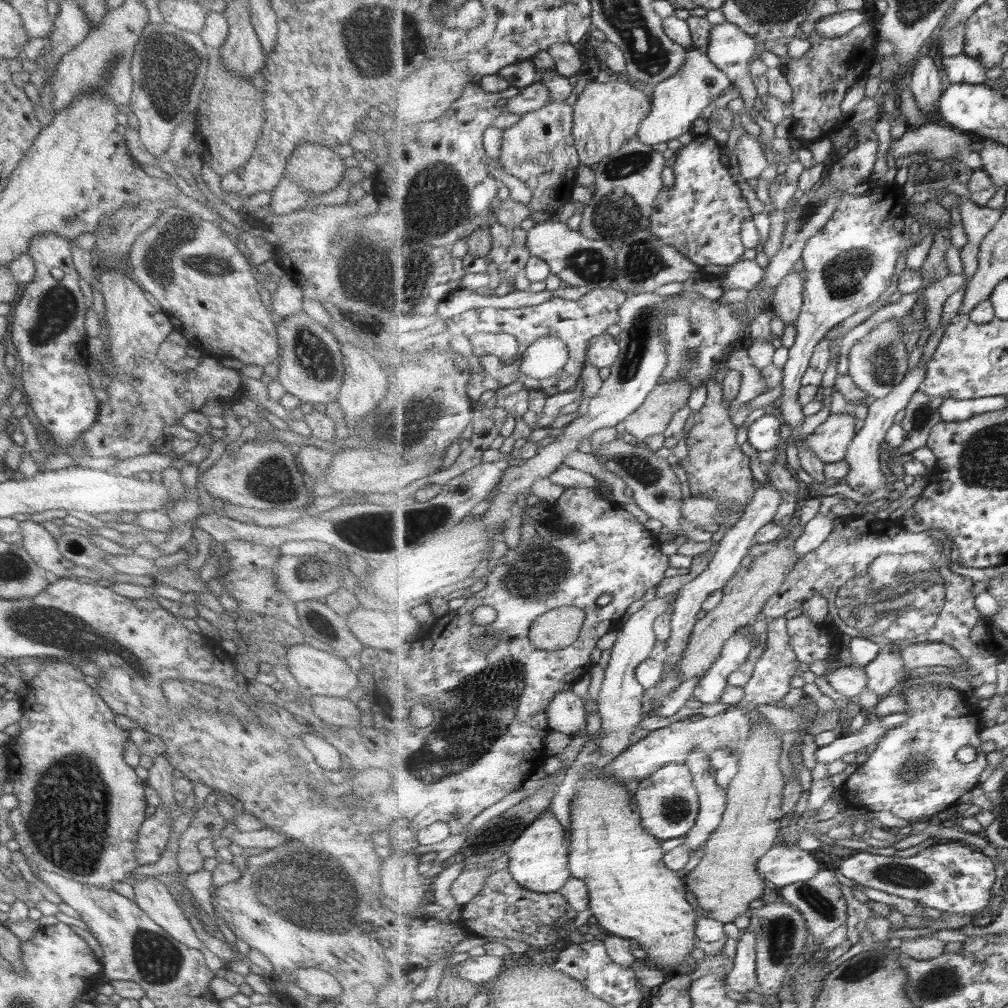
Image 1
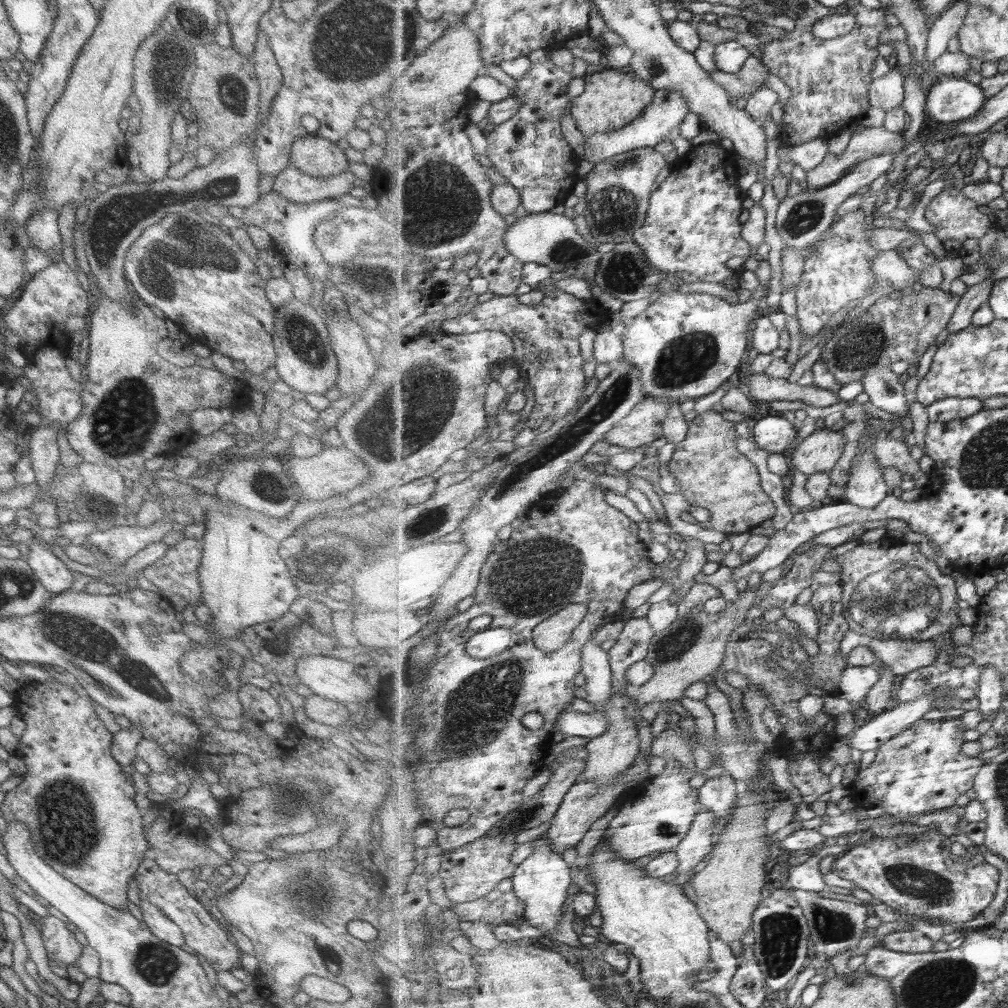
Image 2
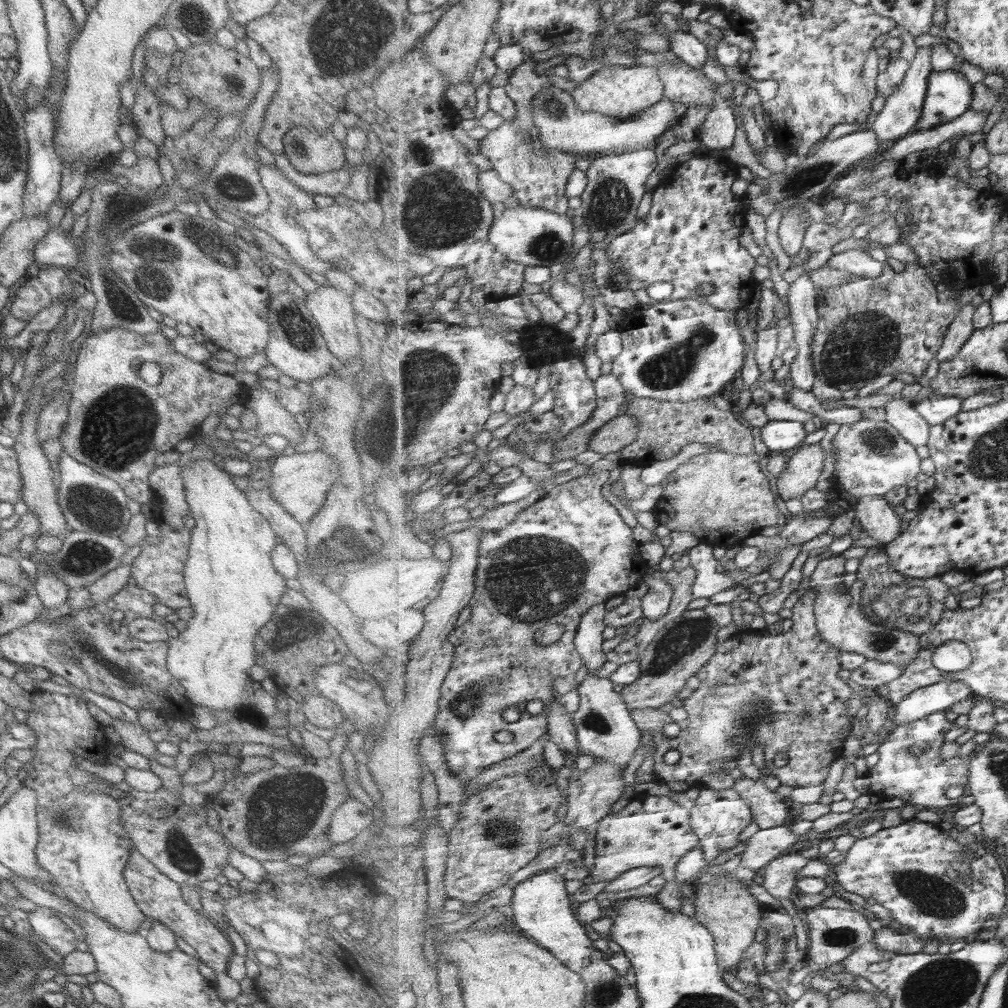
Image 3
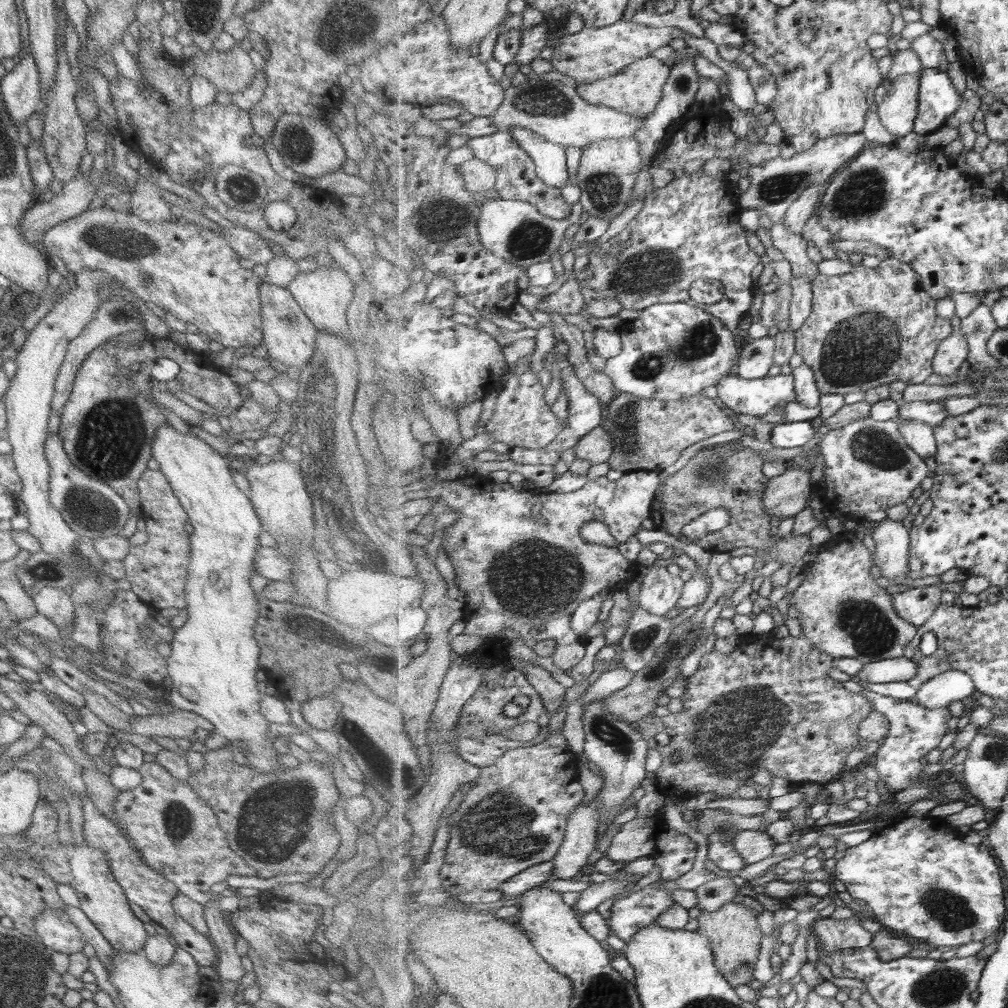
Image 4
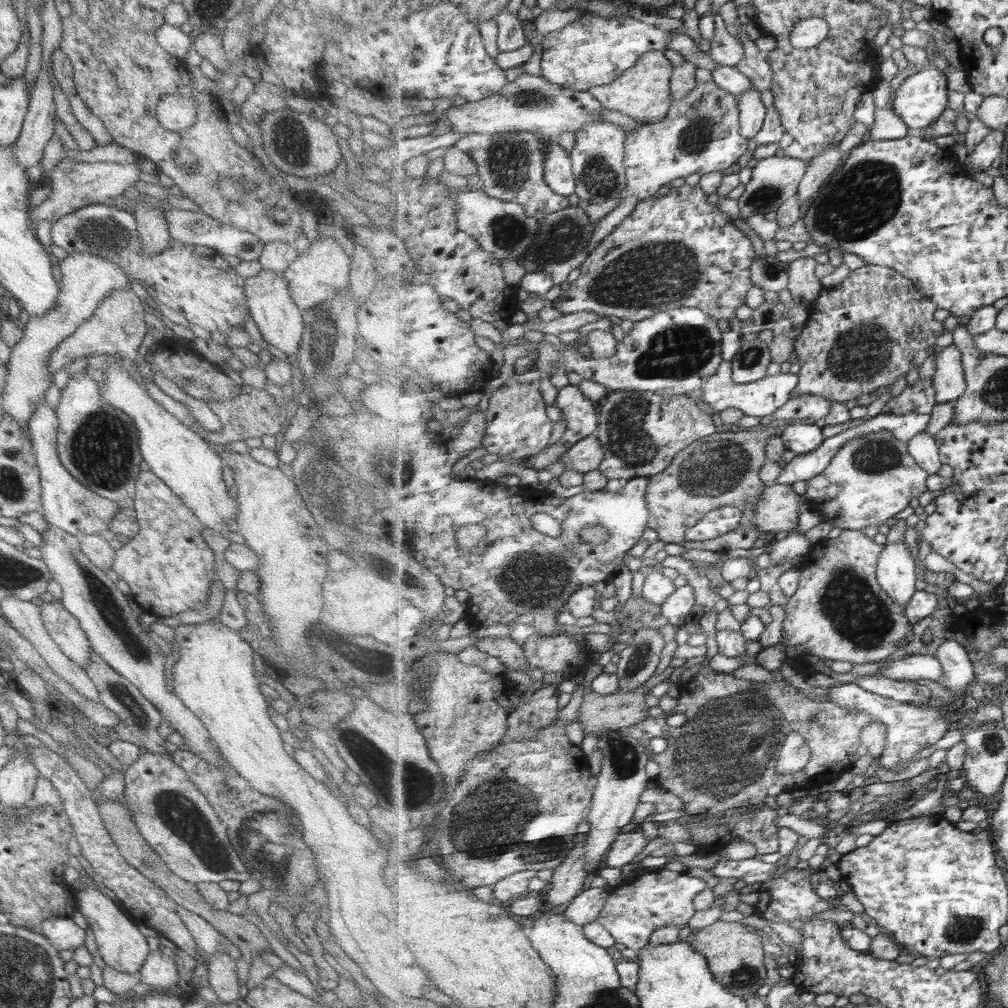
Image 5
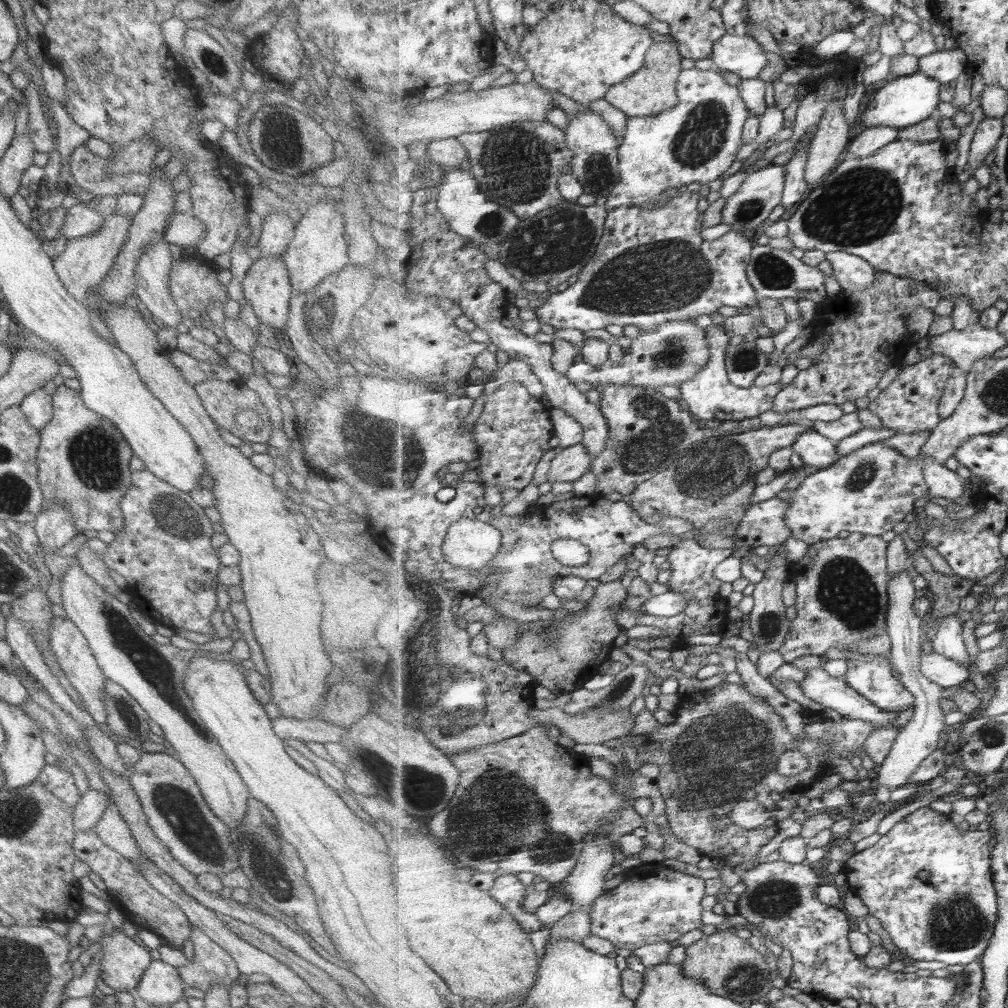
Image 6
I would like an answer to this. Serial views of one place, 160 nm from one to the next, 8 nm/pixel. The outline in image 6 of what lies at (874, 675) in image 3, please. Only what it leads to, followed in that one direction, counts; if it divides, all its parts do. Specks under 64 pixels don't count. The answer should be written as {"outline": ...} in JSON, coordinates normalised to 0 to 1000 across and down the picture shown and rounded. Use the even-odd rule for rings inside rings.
{"outline":[[[915,649],[913,664],[920,674],[932,679],[936,684],[947,683],[961,675],[962,664],[935,649]]]}

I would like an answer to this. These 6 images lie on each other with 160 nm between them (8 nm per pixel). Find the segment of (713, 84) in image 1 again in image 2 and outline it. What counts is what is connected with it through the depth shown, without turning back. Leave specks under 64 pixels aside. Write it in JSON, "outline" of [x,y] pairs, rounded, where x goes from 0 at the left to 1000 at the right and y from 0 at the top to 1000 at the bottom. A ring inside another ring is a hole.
{"outline":[[[745,58],[739,63],[735,73],[723,73],[715,69],[709,69],[704,73],[709,81],[719,86],[719,89],[722,89],[723,93],[734,102],[741,99],[756,84],[760,84],[762,77],[767,75],[753,58]],[[664,88],[651,89],[649,99],[638,110],[638,113],[629,119],[626,123],[616,129],[601,131],[600,133],[589,133],[588,135],[579,135],[579,156],[590,164],[600,158],[609,156],[625,149],[640,146],[651,146],[655,141],[662,140],[669,134],[678,120],[686,112],[686,106],[676,90]]]}

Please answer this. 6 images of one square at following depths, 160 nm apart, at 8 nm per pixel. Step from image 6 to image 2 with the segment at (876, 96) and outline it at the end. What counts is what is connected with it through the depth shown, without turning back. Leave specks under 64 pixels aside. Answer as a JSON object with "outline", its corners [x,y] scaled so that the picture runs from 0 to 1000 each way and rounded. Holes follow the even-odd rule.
{"outline":[[[944,75],[924,80],[919,89],[923,124],[961,119],[976,108],[980,98],[973,84]]]}

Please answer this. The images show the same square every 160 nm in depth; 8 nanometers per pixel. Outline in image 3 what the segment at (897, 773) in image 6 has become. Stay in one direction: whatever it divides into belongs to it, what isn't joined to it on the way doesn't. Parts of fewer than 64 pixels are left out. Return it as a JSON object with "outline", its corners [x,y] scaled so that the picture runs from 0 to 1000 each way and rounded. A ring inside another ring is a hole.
{"outline":[[[879,493],[851,494],[848,513],[860,532],[870,536],[877,545],[894,532],[894,511],[884,503]]]}

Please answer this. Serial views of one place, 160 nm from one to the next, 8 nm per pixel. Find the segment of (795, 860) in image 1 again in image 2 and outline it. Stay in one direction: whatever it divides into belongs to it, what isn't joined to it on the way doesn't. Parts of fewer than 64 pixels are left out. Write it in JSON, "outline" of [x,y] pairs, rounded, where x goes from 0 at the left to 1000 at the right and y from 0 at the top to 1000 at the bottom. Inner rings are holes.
{"outline":[[[811,847],[806,848],[801,854],[783,860],[782,874],[786,878],[786,882],[789,883],[801,883],[808,885],[815,885],[820,883],[820,877],[818,877],[818,871],[816,871],[816,865],[813,863],[813,855],[816,849]]]}

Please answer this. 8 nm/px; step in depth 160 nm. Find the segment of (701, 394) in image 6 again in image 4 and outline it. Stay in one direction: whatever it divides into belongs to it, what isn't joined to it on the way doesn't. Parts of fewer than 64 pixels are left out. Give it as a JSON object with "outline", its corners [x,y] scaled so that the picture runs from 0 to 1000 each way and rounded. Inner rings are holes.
{"outline":[[[728,369],[720,371],[710,383],[712,395],[730,411],[760,413],[775,399],[791,400],[788,372],[761,372],[751,377],[735,375]]]}

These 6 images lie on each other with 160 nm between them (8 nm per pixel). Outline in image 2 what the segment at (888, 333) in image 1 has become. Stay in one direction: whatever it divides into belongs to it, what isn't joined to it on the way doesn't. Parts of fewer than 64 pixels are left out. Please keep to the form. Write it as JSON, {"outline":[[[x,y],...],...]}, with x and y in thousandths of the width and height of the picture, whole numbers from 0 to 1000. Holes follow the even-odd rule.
{"outline":[[[884,362],[865,363],[863,366],[857,367],[857,372],[854,377],[857,389],[863,394],[863,399],[875,408],[883,411],[889,411],[891,415],[902,411],[902,404],[900,402],[900,395],[898,395],[897,379],[892,375],[892,371],[888,371],[884,367]]]}

